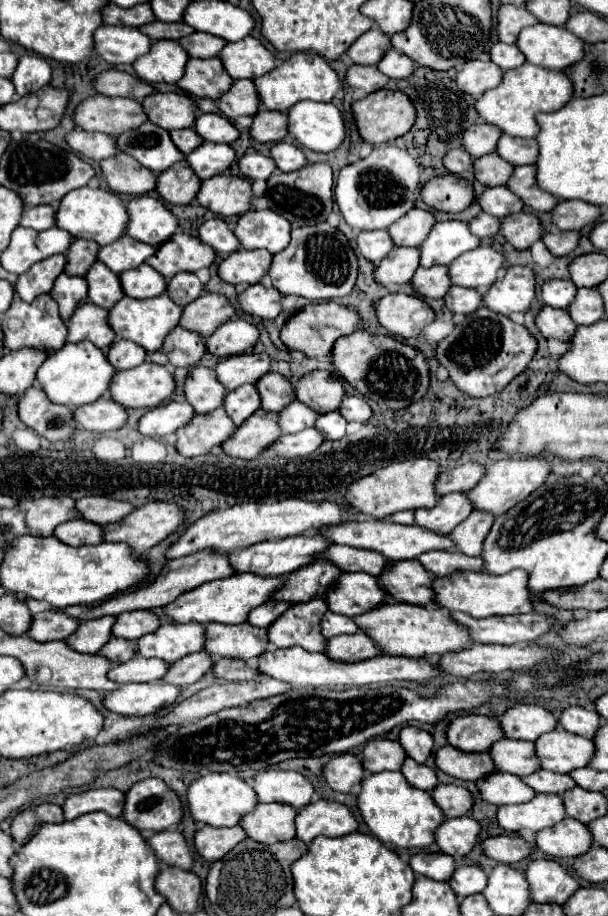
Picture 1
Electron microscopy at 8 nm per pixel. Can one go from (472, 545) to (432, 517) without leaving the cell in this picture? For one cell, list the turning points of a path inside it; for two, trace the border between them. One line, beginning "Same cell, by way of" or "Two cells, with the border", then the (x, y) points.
Two cells, with the border (450, 535), (452, 530), (455, 530), (458, 524), (466, 520), (474, 510)

